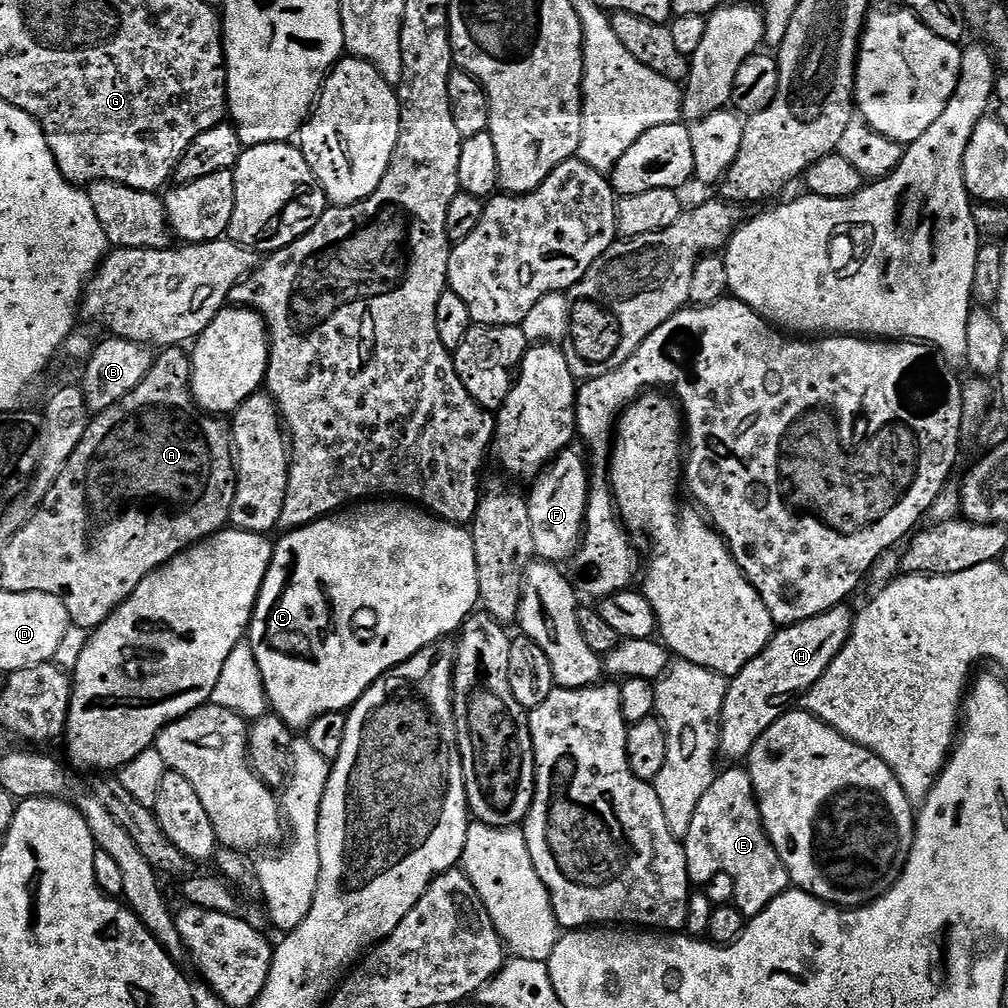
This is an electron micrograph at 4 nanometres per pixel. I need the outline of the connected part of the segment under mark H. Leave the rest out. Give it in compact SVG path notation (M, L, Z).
M848 606L831 608L829 612L818 614L801 624L789 624L781 627L775 633L762 654L754 658L736 676L731 677L728 693L724 699L724 709L720 715L720 752L728 755L732 762L740 762L752 751L754 742L764 733L780 715L782 715L780 703L788 700L791 696L803 697L809 688L814 687L818 678L834 662L834 658L846 646L846 642L852 637L852 625L854 623L854 612Z

